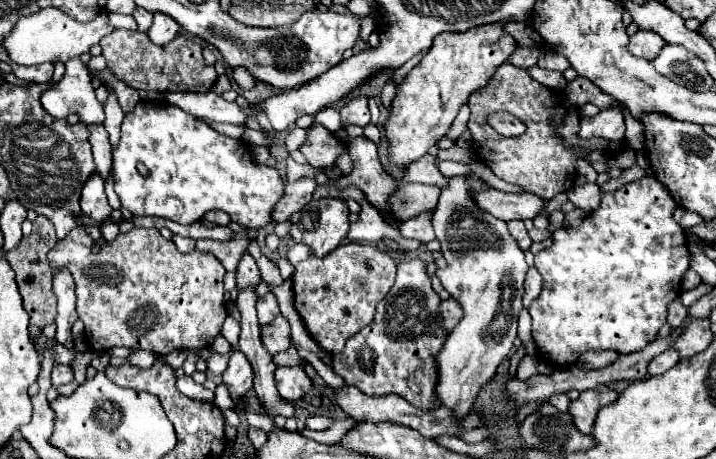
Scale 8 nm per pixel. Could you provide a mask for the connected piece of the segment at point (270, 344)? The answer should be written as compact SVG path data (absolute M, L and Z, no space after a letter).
M278 316L274 322L262 326L262 344L266 344L266 352L270 354L290 348L290 326L284 316Z

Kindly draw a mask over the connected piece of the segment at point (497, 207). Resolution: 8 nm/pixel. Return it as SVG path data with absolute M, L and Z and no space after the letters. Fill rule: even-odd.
M494 188L488 190L480 190L474 192L474 202L478 204L478 208L482 208L484 212L490 212L492 216L508 222L508 220L526 220L526 218L534 218L542 208L544 208L544 200L532 192L522 192L522 194L506 194Z

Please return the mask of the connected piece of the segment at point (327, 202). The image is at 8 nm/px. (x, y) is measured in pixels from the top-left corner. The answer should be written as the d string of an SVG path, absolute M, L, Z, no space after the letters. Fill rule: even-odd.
M340 198L312 200L298 212L296 224L294 216L290 216L288 236L296 244L306 244L314 258L322 258L346 238L350 228L348 214L348 206Z

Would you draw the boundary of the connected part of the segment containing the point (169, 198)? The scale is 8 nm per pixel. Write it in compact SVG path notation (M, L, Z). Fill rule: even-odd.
M138 102L134 110L124 116L120 132L118 146L112 150L114 192L122 206L134 216L160 216L178 224L192 224L208 210L224 210L230 214L232 222L246 228L266 228L268 224L274 224L270 214L284 194L284 182L274 168L256 164L242 140L218 134L208 124L166 102ZM138 164L146 166L148 176L138 172Z

